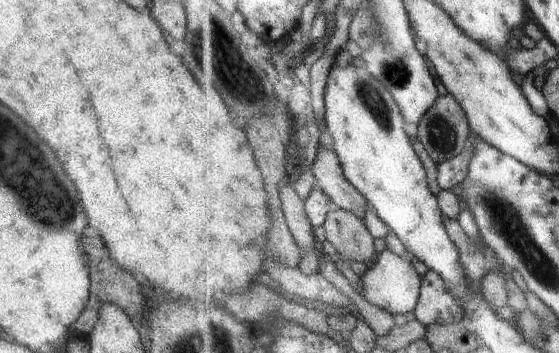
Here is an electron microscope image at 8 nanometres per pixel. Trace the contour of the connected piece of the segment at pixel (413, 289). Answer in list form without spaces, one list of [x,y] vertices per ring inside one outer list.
[[[386,249],[378,258],[378,262],[362,276],[363,289],[361,295],[372,304],[394,314],[409,315],[415,312],[423,295],[423,276],[418,274],[416,266],[408,256],[398,256],[392,250]]]

